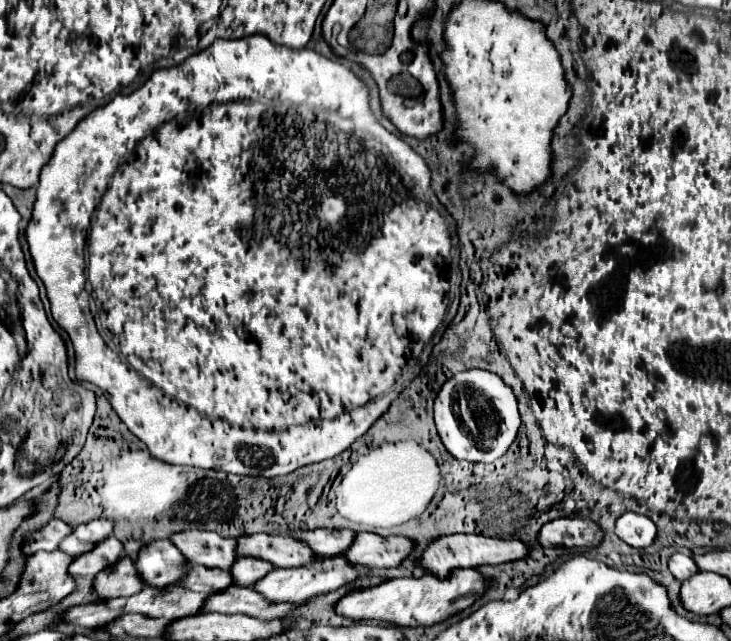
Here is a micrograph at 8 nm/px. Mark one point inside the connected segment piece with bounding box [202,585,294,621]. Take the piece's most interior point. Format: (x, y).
(233, 599)

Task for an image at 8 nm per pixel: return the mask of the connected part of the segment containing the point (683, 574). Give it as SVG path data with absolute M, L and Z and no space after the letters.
M674 553L668 561L668 569L670 573L678 579L678 581L686 581L688 577L692 577L694 573L698 573L698 567L694 563L692 557L684 555L684 553Z

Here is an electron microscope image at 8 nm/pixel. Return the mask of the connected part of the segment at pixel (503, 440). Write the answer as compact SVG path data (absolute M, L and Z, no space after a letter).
M466 369L446 379L436 393L434 423L450 455L472 463L492 463L514 443L520 415L516 397L500 375L484 369Z

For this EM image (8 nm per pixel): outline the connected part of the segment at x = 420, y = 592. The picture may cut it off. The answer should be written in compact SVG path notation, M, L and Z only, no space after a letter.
M476 569L452 571L448 579L434 579L434 575L422 575L420 579L386 579L380 585L354 589L346 593L334 605L334 611L348 619L376 619L394 625L432 625L442 621L456 611L462 611L474 603L478 595L484 593L484 577Z

